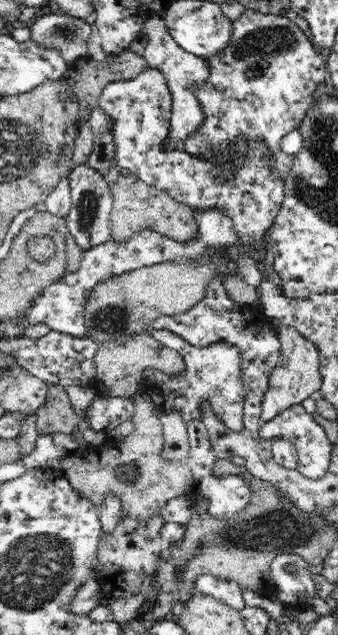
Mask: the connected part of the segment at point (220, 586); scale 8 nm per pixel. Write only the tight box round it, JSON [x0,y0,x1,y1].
[196,576,251,613]

